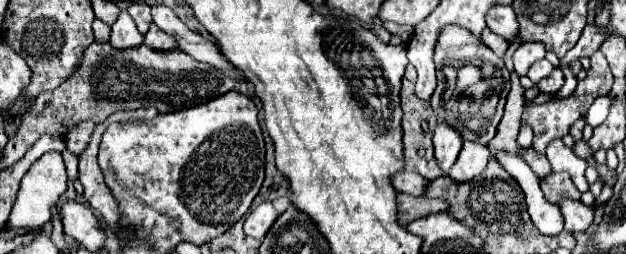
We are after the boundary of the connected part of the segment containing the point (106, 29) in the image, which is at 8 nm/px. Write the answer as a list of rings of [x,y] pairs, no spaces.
[[[96,18],[94,20],[94,36],[96,36],[96,42],[108,42],[108,38],[110,38],[110,26]]]

